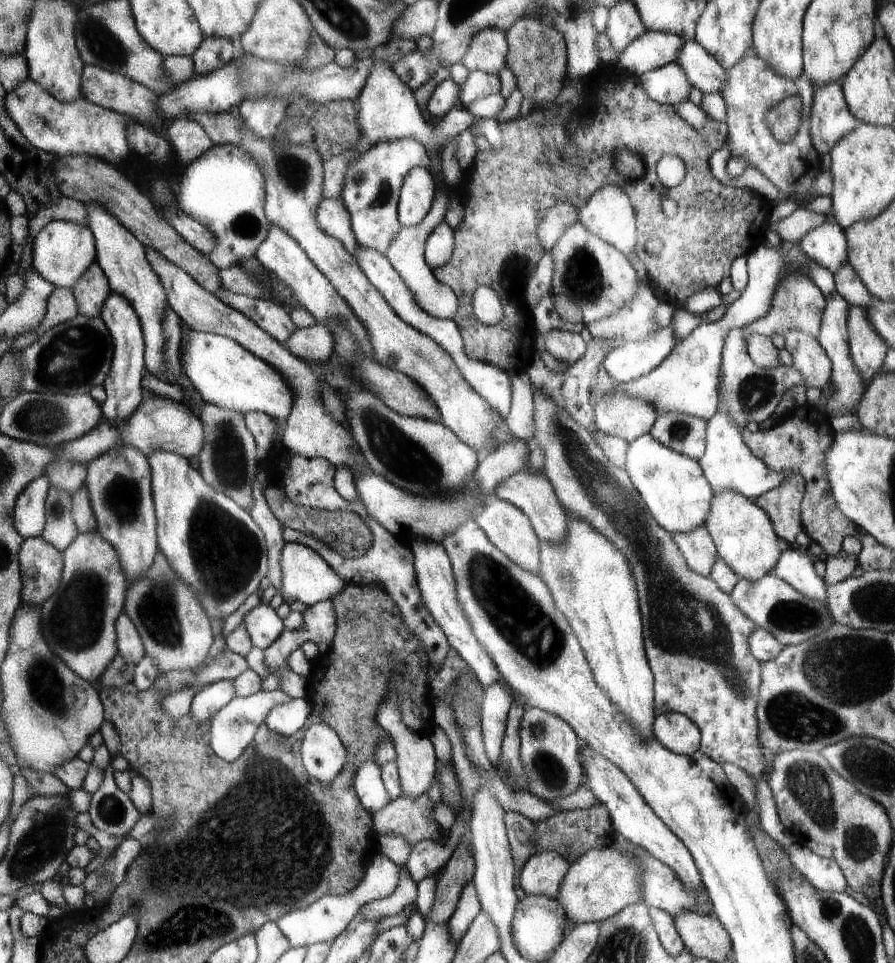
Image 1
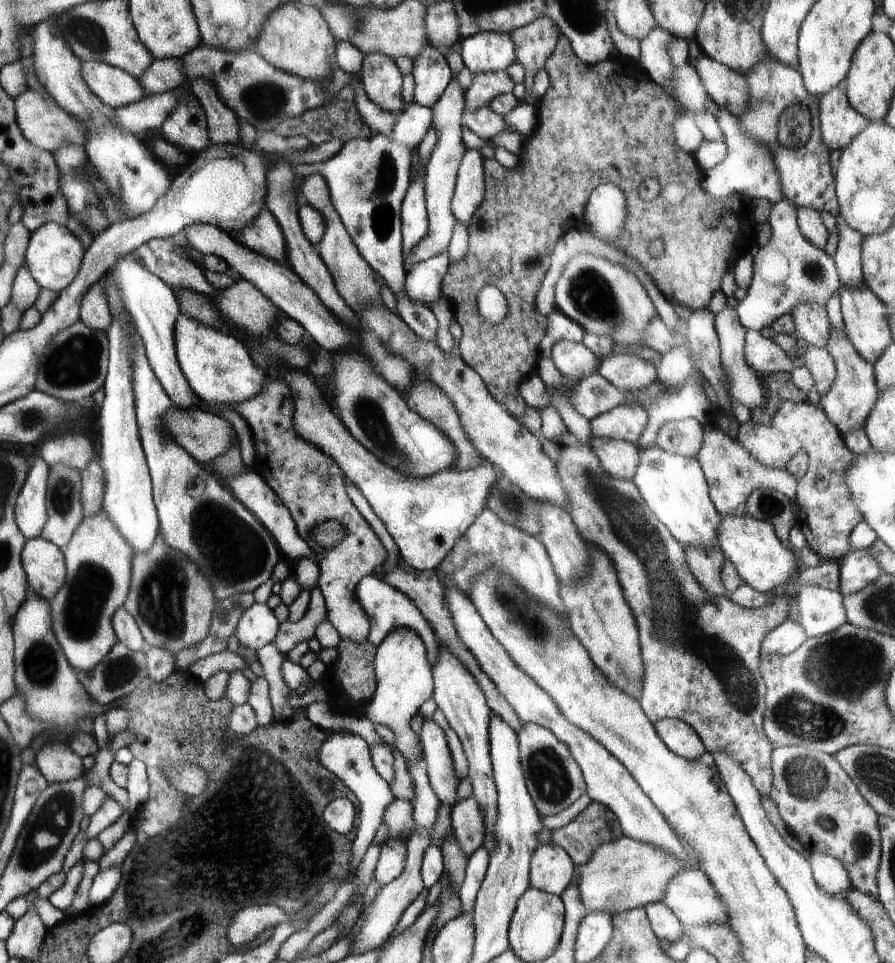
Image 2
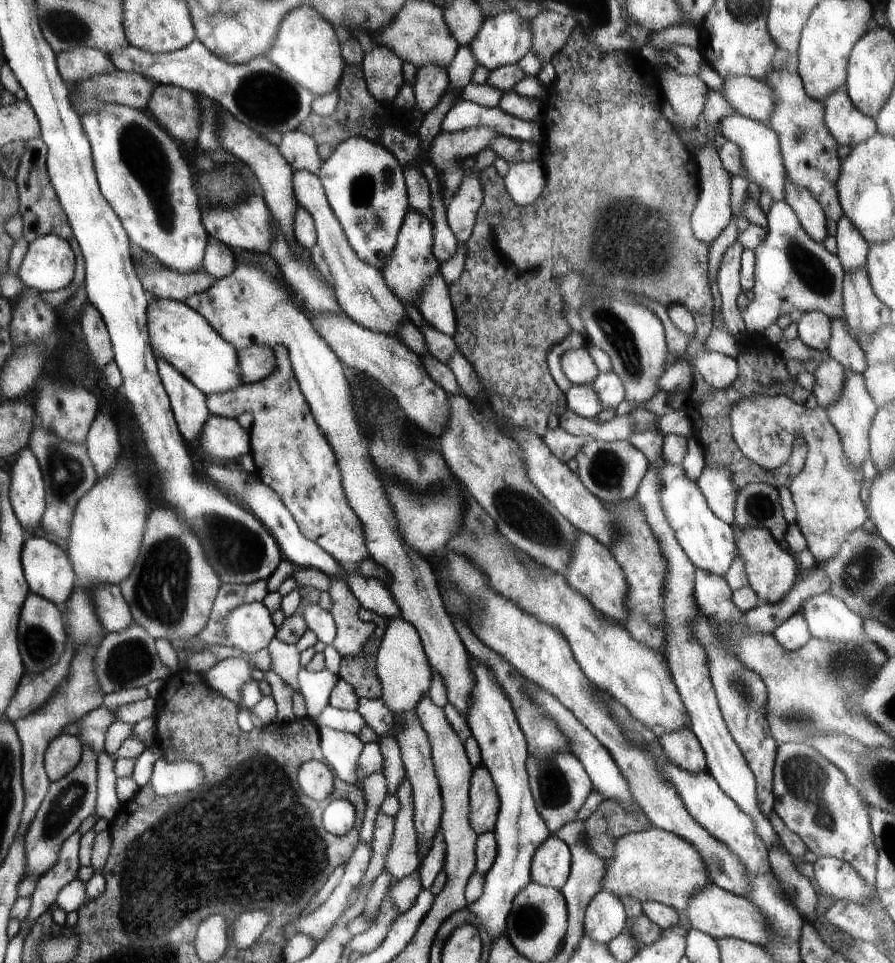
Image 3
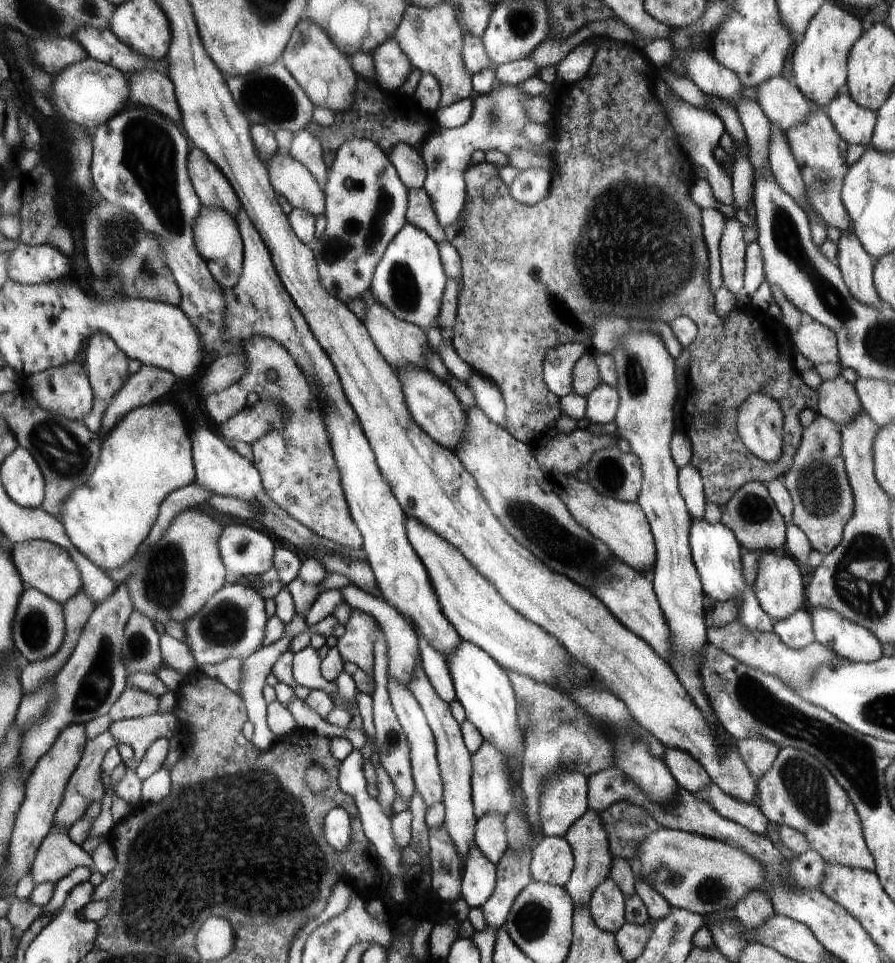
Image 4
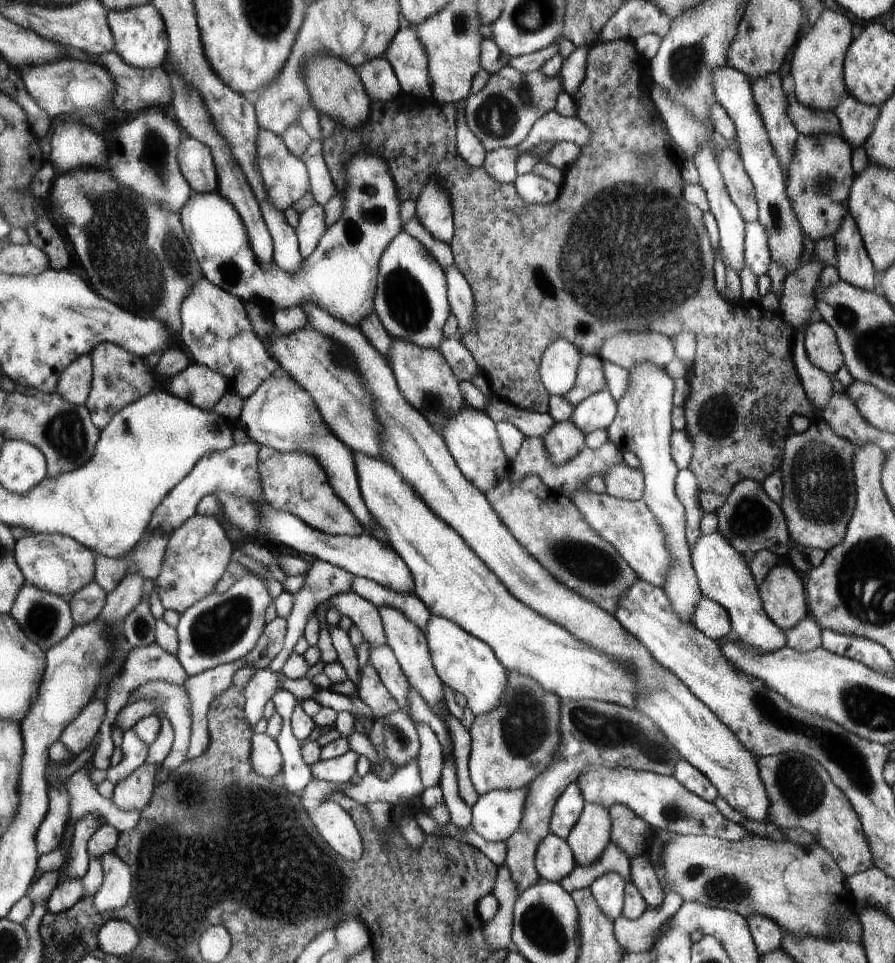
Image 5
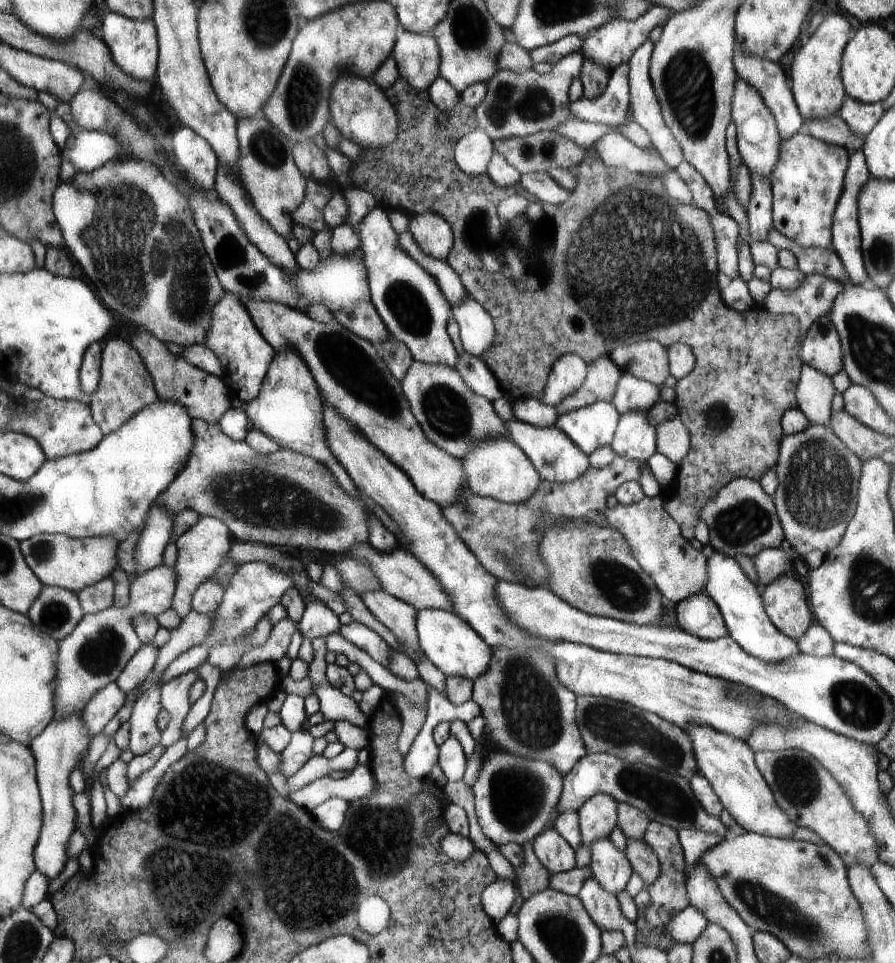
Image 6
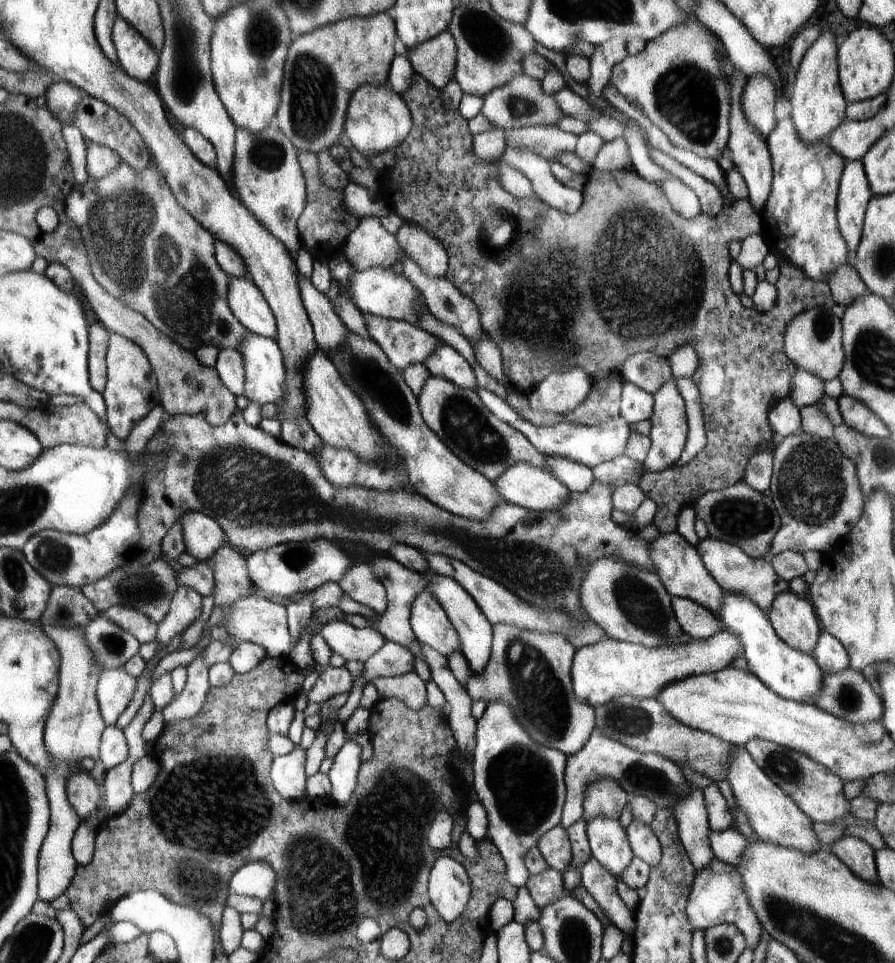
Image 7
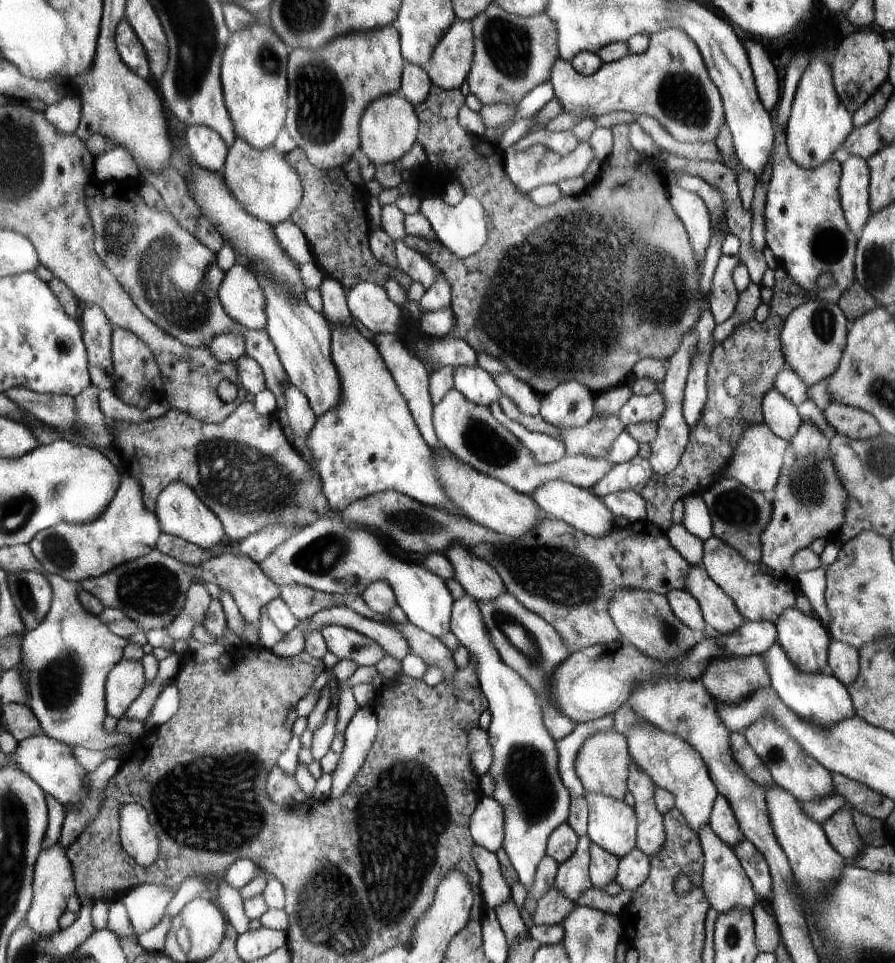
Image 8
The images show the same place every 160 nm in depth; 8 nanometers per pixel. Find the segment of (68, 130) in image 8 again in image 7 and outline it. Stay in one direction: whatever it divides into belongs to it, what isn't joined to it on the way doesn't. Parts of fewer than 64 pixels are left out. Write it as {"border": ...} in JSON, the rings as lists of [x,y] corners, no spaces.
{"border":[[[55,79],[46,94],[46,106],[54,113],[54,116],[58,117],[58,120],[70,124],[75,108],[83,99],[82,96],[83,93],[79,88],[66,81]]]}

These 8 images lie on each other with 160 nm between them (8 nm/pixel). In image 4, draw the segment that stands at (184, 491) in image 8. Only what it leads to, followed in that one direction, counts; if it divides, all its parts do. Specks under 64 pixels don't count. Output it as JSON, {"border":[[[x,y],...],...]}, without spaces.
{"border":[[[186,509],[182,511],[164,532],[161,539],[151,545],[137,561],[137,570],[130,579],[124,582],[129,586],[129,593],[134,609],[145,614],[152,622],[166,624],[169,620],[186,624],[192,616],[196,615],[210,598],[224,587],[226,580],[225,563],[221,557],[220,538],[223,528],[216,520],[200,510]]]}

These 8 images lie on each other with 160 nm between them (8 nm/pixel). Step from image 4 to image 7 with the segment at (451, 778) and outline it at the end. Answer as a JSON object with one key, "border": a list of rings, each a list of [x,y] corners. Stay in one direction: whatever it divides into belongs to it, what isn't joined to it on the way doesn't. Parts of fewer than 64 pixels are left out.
{"border":[[[354,564],[338,584],[352,600],[369,606],[378,616],[386,609],[386,603],[389,601],[386,599],[386,589],[369,564]]]}

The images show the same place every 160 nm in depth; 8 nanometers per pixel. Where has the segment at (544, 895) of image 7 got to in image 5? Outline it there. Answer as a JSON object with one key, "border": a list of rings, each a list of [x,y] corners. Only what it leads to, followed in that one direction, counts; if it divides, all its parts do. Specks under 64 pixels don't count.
{"border":[[[561,699],[560,721],[561,747],[558,747],[557,759],[533,779],[524,819],[506,842],[507,857],[504,865],[511,872],[519,894],[542,880],[536,867],[537,848],[552,832],[549,822],[554,807],[569,784],[576,783],[582,774],[594,766],[609,769],[630,767],[673,776],[677,762],[682,760],[681,752],[673,746],[669,737],[638,709],[594,699]]]}

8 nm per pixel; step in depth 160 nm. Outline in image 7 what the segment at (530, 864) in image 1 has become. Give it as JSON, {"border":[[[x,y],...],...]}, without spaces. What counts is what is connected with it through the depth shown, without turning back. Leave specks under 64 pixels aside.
{"border":[[[558,825],[545,832],[537,848],[551,869],[564,873],[570,868],[573,860],[572,842],[564,827]]]}

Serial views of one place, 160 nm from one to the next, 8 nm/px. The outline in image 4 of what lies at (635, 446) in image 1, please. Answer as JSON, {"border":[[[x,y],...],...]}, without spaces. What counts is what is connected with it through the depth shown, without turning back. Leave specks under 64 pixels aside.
{"border":[[[705,518],[693,519],[692,530],[689,532],[689,543],[692,545],[693,563],[700,573],[704,593],[713,601],[722,602],[734,599],[741,601],[739,620],[750,631],[772,633],[776,623],[761,607],[757,599],[756,590],[745,579],[743,564],[741,563],[740,544],[735,532],[728,526],[712,523]]]}

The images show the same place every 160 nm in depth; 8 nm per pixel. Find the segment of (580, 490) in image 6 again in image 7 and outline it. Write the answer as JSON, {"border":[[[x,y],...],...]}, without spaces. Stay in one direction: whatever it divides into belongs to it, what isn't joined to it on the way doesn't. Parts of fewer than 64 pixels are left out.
{"border":[[[241,410],[233,413],[232,418],[222,426],[215,427],[211,425],[202,415],[174,415],[166,416],[166,419],[160,425],[160,428],[154,433],[154,436],[148,441],[146,455],[149,455],[149,478],[145,480],[145,493],[141,498],[140,510],[137,514],[137,523],[141,529],[141,542],[139,544],[138,559],[143,563],[152,563],[154,559],[162,556],[161,542],[165,535],[169,532],[170,527],[173,526],[186,511],[203,512],[206,516],[213,517],[218,521],[218,524],[224,529],[228,544],[235,547],[237,550],[246,549],[253,553],[256,551],[263,551],[267,548],[277,546],[280,543],[297,543],[302,541],[309,541],[310,539],[317,539],[318,537],[334,541],[336,544],[364,544],[369,549],[381,550],[388,552],[394,545],[405,543],[409,547],[419,549],[424,553],[434,553],[435,555],[446,555],[454,557],[462,561],[465,565],[469,565],[471,569],[485,574],[487,577],[493,577],[501,585],[505,585],[510,592],[516,593],[523,601],[529,602],[531,605],[537,605],[539,609],[560,609],[565,610],[570,617],[581,617],[584,621],[587,618],[586,611],[581,604],[581,581],[585,579],[585,572],[587,568],[596,562],[600,557],[612,557],[614,560],[625,561],[634,565],[636,568],[646,570],[649,573],[655,572],[653,557],[650,556],[650,543],[638,537],[638,528],[618,525],[612,521],[610,513],[613,509],[612,494],[616,489],[613,485],[602,484],[600,481],[594,481],[593,485],[583,493],[572,491],[569,496],[569,503],[565,507],[555,511],[531,511],[530,509],[513,505],[510,503],[502,503],[498,505],[490,515],[489,519],[485,521],[475,521],[467,519],[466,517],[458,516],[455,513],[448,512],[441,506],[434,504],[433,501],[428,500],[425,496],[414,491],[373,491],[362,487],[348,487],[341,489],[334,486],[327,480],[324,473],[321,471],[319,464],[316,462],[312,454],[307,453],[301,448],[292,447],[281,439],[275,439],[273,436],[266,434],[259,426],[250,426],[241,415]]]}

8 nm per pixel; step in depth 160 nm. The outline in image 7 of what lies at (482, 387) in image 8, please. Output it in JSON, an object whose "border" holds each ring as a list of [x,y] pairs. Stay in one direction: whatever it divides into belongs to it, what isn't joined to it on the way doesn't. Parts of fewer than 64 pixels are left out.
{"border":[[[443,344],[425,363],[430,374],[444,377],[458,386],[476,391],[479,381],[473,365],[456,349]]]}

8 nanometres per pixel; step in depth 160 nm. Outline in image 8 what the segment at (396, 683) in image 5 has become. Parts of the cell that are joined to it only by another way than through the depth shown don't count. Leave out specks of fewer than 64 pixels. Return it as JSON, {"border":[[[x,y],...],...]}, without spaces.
{"border":[[[330,625],[321,630],[327,644],[327,650],[339,660],[354,661],[357,666],[374,666],[385,655],[384,649],[362,633],[340,625]]]}

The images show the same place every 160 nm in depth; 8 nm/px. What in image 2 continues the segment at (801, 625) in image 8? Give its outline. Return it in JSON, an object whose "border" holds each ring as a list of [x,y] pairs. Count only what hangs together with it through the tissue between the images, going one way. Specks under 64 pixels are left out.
{"border":[[[742,511],[740,514],[723,518],[719,532],[718,547],[725,554],[725,558],[732,562],[746,585],[757,589],[759,593],[770,594],[772,588],[776,589],[780,584],[786,585],[792,578],[794,556],[789,545],[786,548],[782,546],[782,540],[773,524],[758,520]]]}

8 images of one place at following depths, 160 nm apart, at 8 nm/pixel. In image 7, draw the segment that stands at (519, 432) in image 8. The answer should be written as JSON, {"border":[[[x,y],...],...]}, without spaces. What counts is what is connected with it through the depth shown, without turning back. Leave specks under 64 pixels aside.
{"border":[[[478,387],[476,392],[478,396],[481,397],[482,404],[485,405],[490,412],[493,412],[494,416],[505,421],[505,423],[509,424],[512,428],[518,429],[518,432],[524,434],[524,436],[538,448],[538,451],[547,457],[564,457],[565,459],[593,469],[597,464],[622,456],[626,450],[629,436],[631,435],[628,423],[621,416],[608,419],[606,422],[597,425],[581,425],[580,423],[564,421],[556,426],[539,427],[522,418],[496,393],[487,391],[482,387]]]}

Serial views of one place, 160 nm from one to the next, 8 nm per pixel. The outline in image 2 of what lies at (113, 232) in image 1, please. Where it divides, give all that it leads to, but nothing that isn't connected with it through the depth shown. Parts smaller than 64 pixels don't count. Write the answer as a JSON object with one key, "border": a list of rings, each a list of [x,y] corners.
{"border":[[[133,252],[122,257],[108,270],[108,273],[113,276],[117,289],[125,301],[125,307],[134,319],[136,331],[140,333],[145,343],[149,363],[152,365],[157,379],[161,381],[165,391],[173,399],[174,406],[178,408],[200,406],[198,396],[190,388],[176,358],[173,332],[180,313],[176,292],[159,278],[145,271],[139,261],[133,258]]]}

